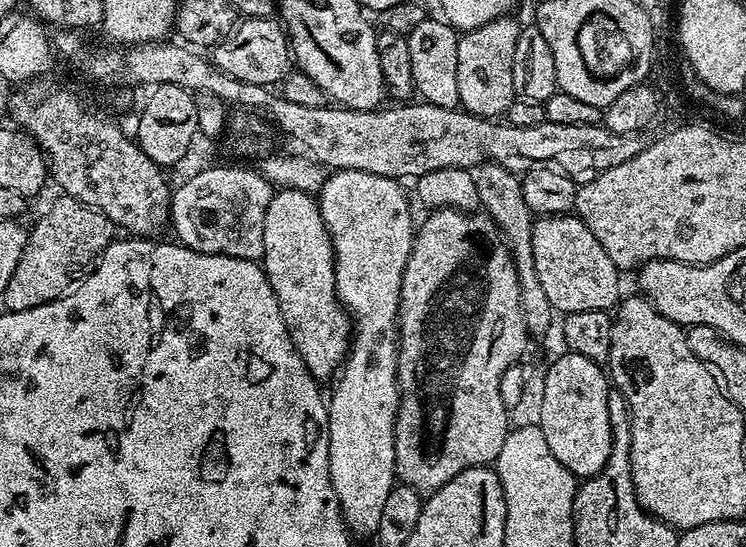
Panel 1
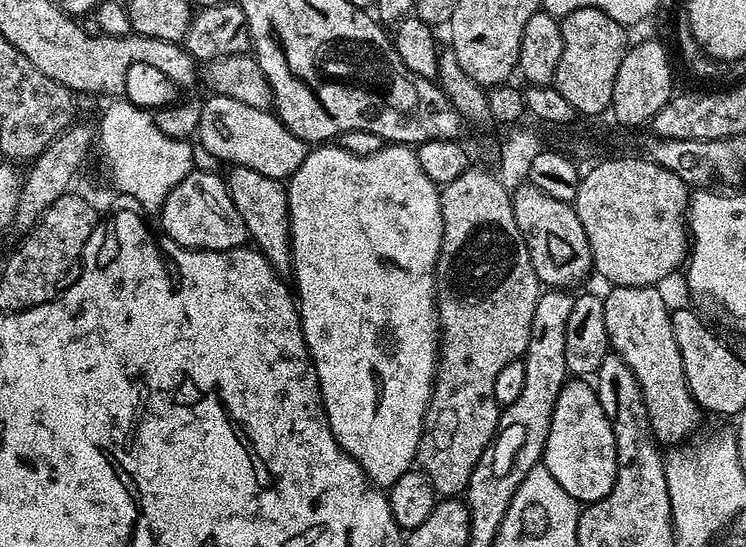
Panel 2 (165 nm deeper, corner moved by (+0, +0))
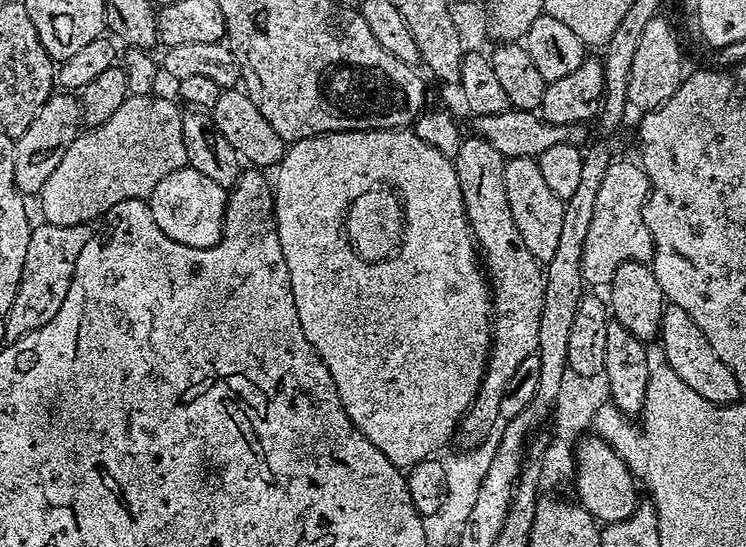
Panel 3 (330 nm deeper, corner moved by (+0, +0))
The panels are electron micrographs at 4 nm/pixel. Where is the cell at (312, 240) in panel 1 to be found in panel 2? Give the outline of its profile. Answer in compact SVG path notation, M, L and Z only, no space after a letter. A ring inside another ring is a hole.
M233 167L229 172L232 173L226 176L228 193L234 206L238 206L238 214L242 214L242 222L246 222L246 230L255 247L267 258L275 272L291 273L292 230L288 217L287 187L274 178L266 178L266 174L258 174L258 170Z

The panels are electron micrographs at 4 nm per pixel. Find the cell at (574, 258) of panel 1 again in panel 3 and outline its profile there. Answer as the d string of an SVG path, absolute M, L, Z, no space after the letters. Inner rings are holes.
M513 156L505 159L506 198L510 201L510 214L514 214L514 222L522 234L530 254L541 262L554 258L554 250L558 250L558 237L562 234L562 214L564 201L550 190L549 184L542 179L539 159L530 156Z

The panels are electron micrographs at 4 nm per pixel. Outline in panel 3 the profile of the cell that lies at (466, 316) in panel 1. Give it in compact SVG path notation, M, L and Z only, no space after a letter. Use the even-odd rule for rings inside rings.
M479 134L465 135L458 154L454 157L464 212L472 227L472 239L482 257L482 268L490 281L492 293L492 348L488 352L488 368L484 372L476 401L460 421L458 429L459 439L469 440L468 444L472 446L493 435L492 427L500 420L502 390L506 390L506 382L510 382L514 370L518 370L522 358L536 355L538 329L542 323L542 306L546 294L545 269L541 261L530 254L530 249L526 247L514 222L514 214L510 214L510 201L506 198L505 159Z

